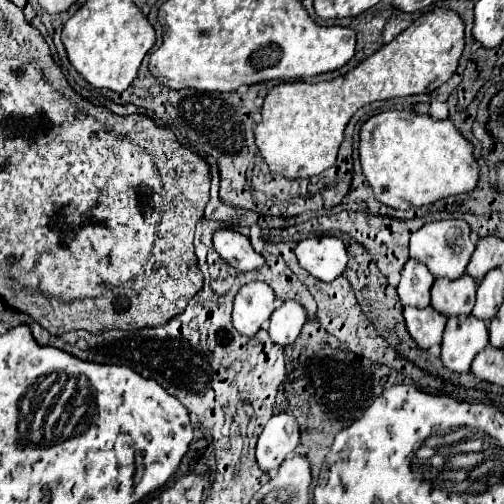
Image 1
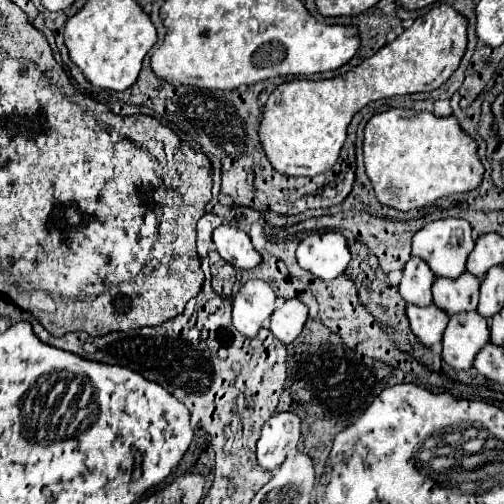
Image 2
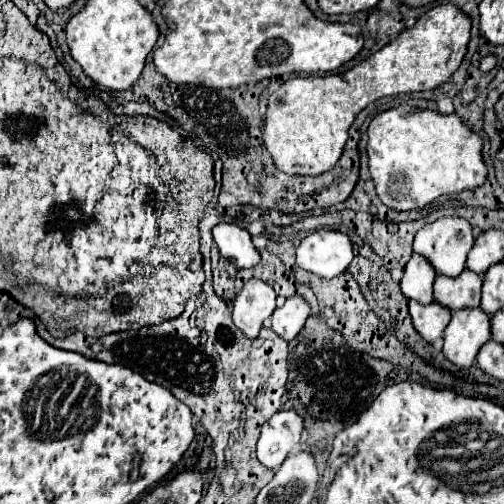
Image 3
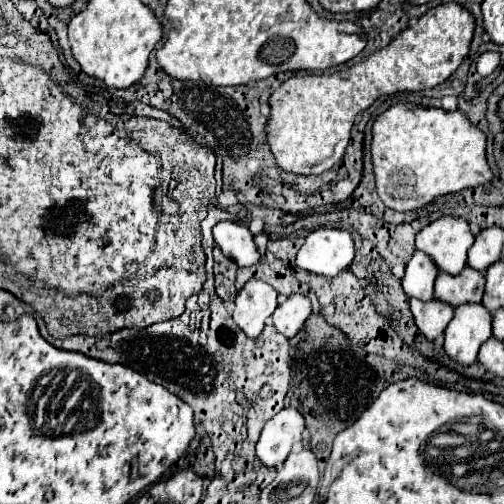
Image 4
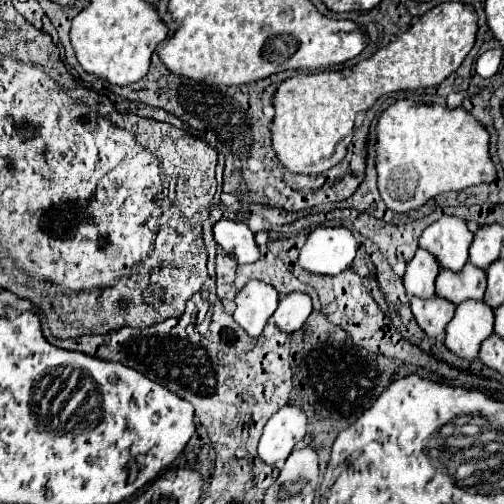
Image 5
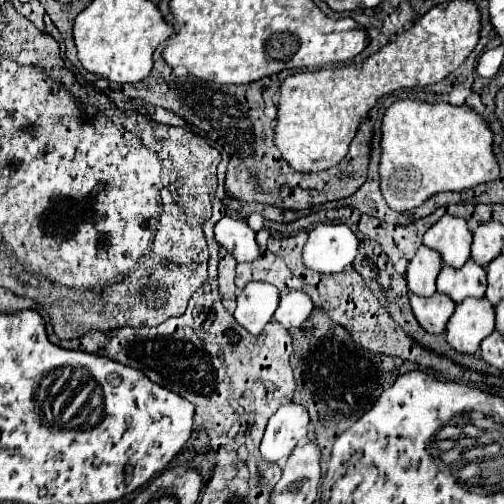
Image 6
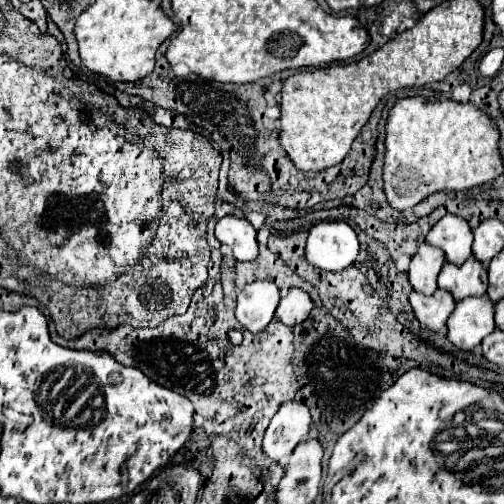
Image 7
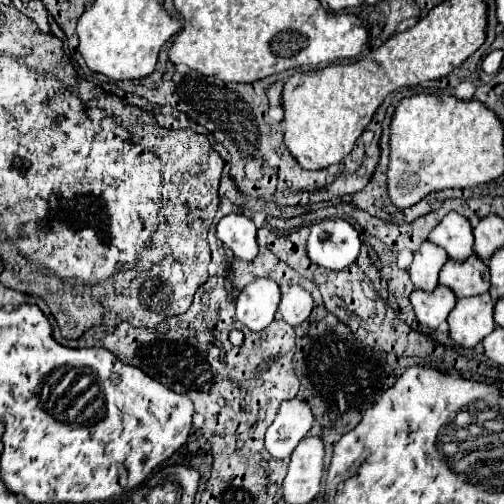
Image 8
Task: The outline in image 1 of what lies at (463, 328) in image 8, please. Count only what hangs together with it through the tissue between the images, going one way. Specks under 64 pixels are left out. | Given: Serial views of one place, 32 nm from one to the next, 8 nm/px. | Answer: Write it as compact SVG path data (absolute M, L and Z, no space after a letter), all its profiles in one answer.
M452 316L442 340L442 362L454 372L468 372L474 356L488 344L486 322L476 316Z

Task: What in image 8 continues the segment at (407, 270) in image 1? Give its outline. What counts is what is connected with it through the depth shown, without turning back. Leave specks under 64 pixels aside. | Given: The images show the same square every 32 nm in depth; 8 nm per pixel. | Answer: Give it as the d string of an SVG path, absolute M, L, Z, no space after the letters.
M426 240L416 252L414 262L408 270L414 286L420 290L432 292L438 286L438 272L446 262L448 262L448 254L444 252L444 248Z

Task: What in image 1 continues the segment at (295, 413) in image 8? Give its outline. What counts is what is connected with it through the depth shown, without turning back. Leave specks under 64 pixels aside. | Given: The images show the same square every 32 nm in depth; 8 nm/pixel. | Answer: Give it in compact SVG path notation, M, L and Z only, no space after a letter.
M286 412L274 414L258 438L256 446L258 466L264 472L276 470L284 462L284 458L298 446L298 442L300 442L298 420Z

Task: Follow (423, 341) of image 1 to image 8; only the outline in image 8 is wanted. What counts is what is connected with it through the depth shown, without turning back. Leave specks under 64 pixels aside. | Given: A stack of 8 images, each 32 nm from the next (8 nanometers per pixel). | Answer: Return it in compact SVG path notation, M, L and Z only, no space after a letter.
M438 284L432 292L414 290L410 294L410 302L414 306L418 322L436 330L448 318L450 310L456 306L456 296L450 288Z

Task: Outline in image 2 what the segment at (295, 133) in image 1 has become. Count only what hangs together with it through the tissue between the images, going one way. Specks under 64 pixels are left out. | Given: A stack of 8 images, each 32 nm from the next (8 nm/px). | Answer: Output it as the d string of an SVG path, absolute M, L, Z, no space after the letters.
M440 4L428 10L424 16L416 18L414 24L406 28L394 42L388 42L386 46L382 46L374 56L362 60L344 76L334 76L328 80L294 78L280 84L270 94L264 114L262 114L262 122L260 122L260 142L266 150L270 164L286 176L316 176L330 170L340 156L342 144L346 140L348 124L358 110L362 110L368 102L374 102L380 98L436 90L460 66L460 60L466 52L466 44L468 44L468 20L460 12L456 12L450 4Z

